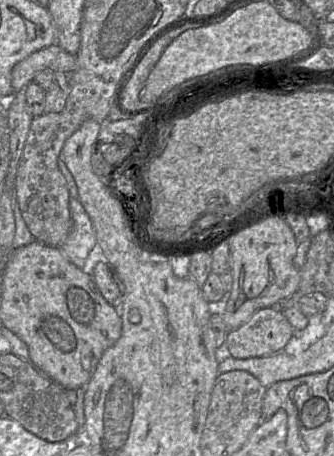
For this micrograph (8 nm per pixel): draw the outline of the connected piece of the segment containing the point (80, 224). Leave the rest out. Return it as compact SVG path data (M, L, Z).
M60 155L57 163L68 184L70 193L69 210L73 220L71 232L59 248L74 265L84 268L90 251L97 243L96 234L89 215L79 200L74 177Z

